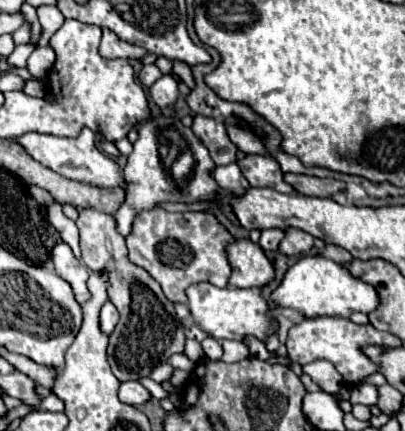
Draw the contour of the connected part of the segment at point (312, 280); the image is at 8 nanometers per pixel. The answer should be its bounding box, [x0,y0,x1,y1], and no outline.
[272,256,380,318]

